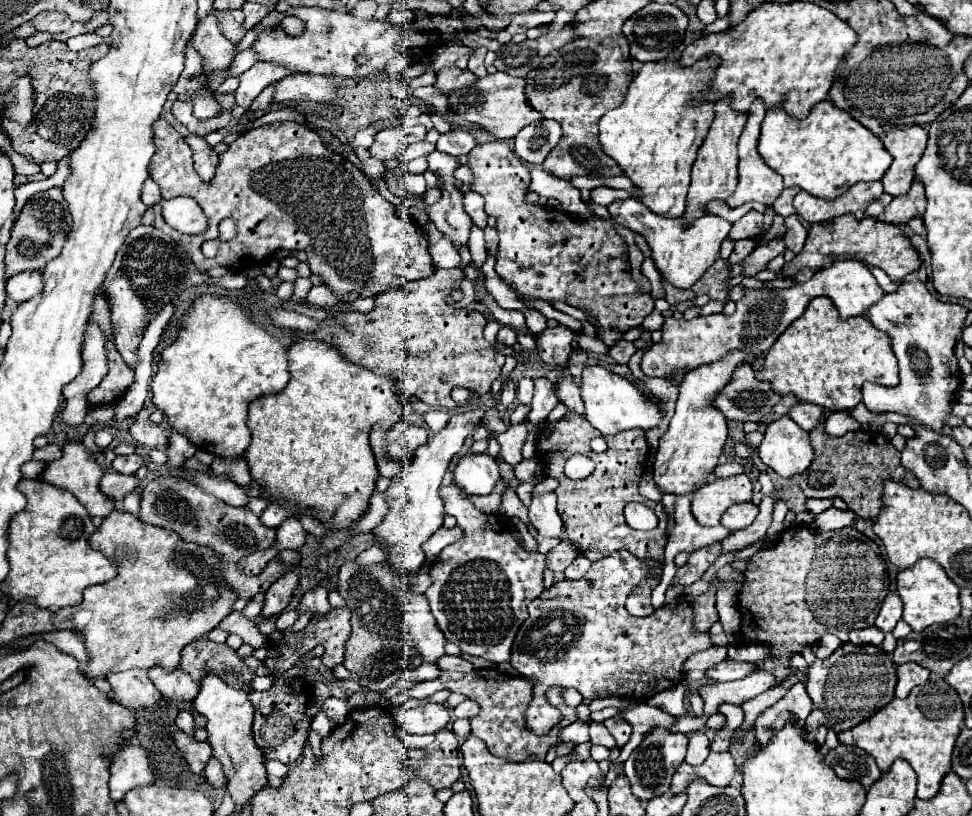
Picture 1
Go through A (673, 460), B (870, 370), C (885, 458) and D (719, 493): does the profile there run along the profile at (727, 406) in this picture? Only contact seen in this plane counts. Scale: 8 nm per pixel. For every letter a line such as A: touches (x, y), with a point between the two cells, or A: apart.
A: touches (721, 389)
B: touches (766, 382)
C: apart
D: apart

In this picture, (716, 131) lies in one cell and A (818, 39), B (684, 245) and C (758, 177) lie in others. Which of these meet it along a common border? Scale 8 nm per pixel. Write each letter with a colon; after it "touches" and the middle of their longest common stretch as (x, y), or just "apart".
A: touches (734, 109)
B: touches (693, 220)
C: touches (738, 158)

